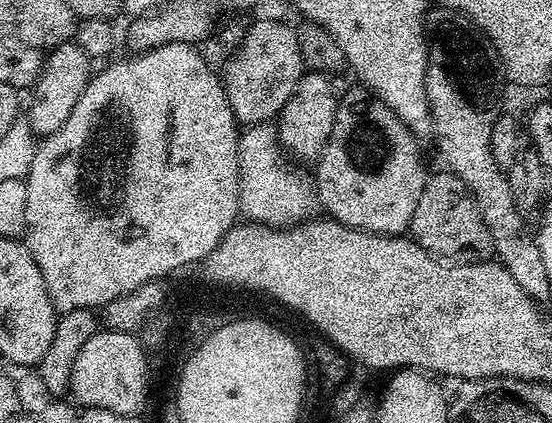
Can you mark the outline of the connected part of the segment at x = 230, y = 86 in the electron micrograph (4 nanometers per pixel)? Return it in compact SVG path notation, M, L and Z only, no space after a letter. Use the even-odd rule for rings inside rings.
M256 21L240 41L236 54L222 69L224 90L241 126L262 125L279 114L280 109L294 95L294 87L303 79L306 66L298 47L295 28L280 21Z

